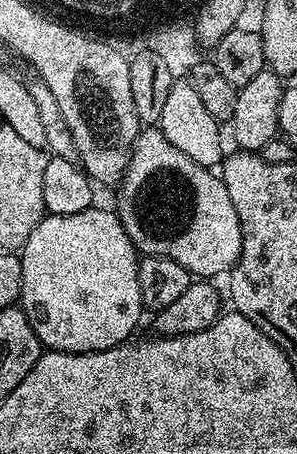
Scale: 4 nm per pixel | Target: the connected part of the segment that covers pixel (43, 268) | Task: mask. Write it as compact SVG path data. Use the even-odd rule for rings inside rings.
M91 208L76 212L76 216L43 217L21 247L22 292L20 305L28 316L36 336L43 347L63 350L69 354L87 354L93 350L107 350L121 346L138 326L138 317L144 314L140 300L138 263L140 255L135 250L128 232L113 209Z

